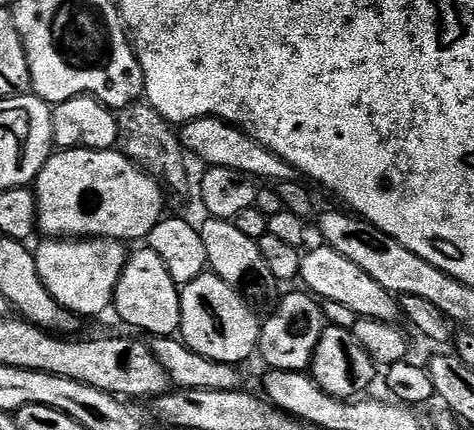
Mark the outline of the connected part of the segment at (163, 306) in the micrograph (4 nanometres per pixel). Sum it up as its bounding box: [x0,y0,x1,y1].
[113,247,181,337]

